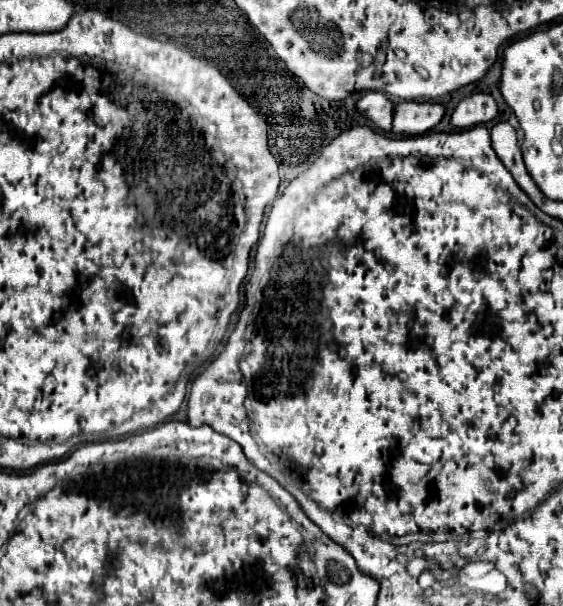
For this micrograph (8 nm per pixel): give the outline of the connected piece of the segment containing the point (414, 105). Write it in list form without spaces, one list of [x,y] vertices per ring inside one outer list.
[[[398,102],[394,108],[392,130],[398,134],[420,136],[434,128],[444,116],[444,104],[438,102]]]

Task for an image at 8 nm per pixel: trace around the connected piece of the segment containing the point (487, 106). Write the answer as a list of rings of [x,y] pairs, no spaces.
[[[478,92],[460,100],[456,110],[452,112],[450,122],[456,128],[472,128],[494,120],[496,114],[498,114],[498,108],[494,98],[486,92]]]

